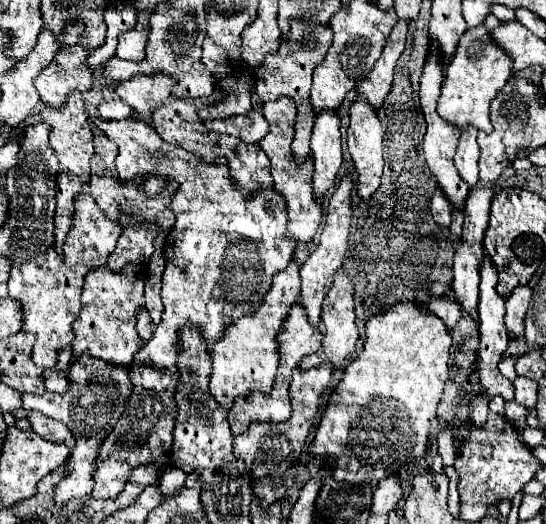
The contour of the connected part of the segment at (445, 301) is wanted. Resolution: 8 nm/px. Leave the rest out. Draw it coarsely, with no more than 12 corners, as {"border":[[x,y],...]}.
{"border":[[452,294],[432,298],[428,310],[452,328],[462,316]]}

